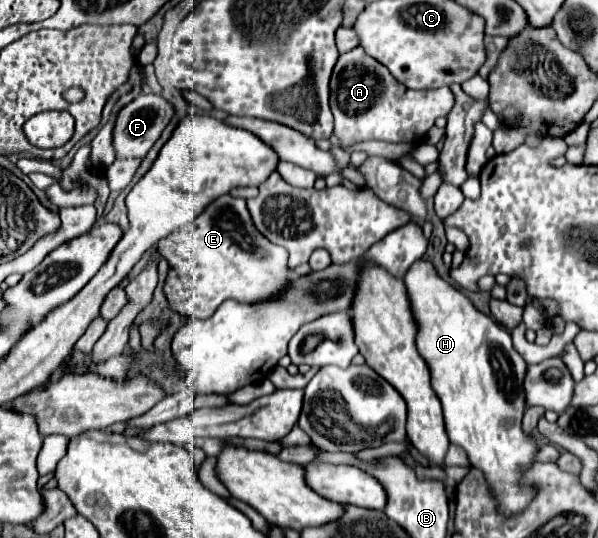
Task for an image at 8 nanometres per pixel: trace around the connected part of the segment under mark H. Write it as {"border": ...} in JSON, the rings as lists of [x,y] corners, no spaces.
{"border":[[[416,262],[416,266],[412,266],[412,270],[404,276],[404,282],[408,286],[408,296],[412,298],[412,312],[418,316],[416,322],[420,322],[420,338],[416,346],[420,346],[420,354],[424,354],[424,360],[432,370],[432,388],[442,402],[450,442],[468,454],[472,468],[482,470],[490,496],[496,502],[496,510],[504,518],[522,514],[538,494],[538,484],[524,484],[522,478],[536,462],[536,454],[540,450],[538,438],[522,430],[522,414],[526,410],[524,378],[528,364],[514,350],[510,332],[506,332],[494,318],[478,312],[462,292],[436,274],[430,262]]]}

